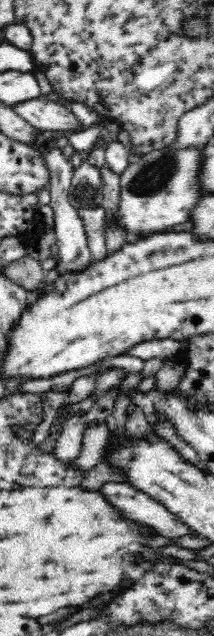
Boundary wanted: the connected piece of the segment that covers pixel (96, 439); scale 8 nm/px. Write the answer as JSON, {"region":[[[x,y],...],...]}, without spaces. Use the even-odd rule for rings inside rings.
{"region":[[[107,419],[87,426],[83,431],[79,456],[72,461],[72,467],[78,471],[88,471],[100,461],[109,442],[109,426],[111,427]]]}

